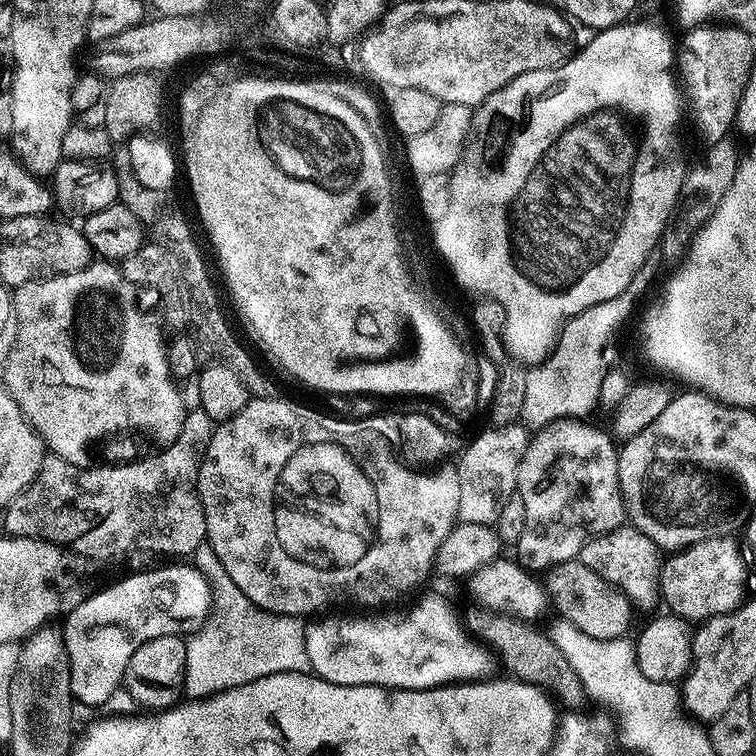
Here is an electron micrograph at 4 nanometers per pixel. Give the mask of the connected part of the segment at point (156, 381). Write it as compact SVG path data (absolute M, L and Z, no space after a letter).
M93 262L78 273L66 273L63 276L49 276L39 280L26 282L20 288L12 292L12 311L14 313L14 332L16 328L16 341L4 360L2 387L14 398L16 405L22 410L29 424L44 441L47 451L53 456L60 456L66 462L70 462L79 468L89 467L90 462L84 457L84 444L88 440L96 440L96 436L109 436L115 432L133 432L134 430L146 430L153 436L157 446L167 446L178 438L182 430L182 422L186 415L184 400L180 397L177 383L168 372L166 351L166 339L160 333L160 328L136 305L136 288L131 279L125 276L123 271L112 262Z

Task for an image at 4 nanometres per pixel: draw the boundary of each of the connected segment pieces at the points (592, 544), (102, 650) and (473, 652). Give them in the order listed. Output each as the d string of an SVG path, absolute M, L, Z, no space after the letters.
M621 526L604 532L600 536L593 536L587 540L580 548L578 557L583 564L590 570L594 570L594 574L598 574L608 584L613 584L616 589L627 598L633 609L648 612L660 600L660 566L662 563L661 549L656 547L656 543L650 538L646 538L646 534L642 534L637 528L631 526Z
M178 562L175 564L178 565L176 565L174 568L156 568L153 570L153 572L142 572L140 574L130 576L126 580L120 580L117 582L117 584L110 585L109 588L102 589L101 592L96 593L94 596L92 596L92 594L85 595L84 601L82 601L82 603L80 603L79 606L77 606L74 611L68 613L66 619L63 621L62 631L64 636L65 649L66 651L68 651L69 666L70 666L70 670L72 671L72 687L74 689L74 696L75 699L79 701L79 703L81 700L81 702L84 704L104 704L107 702L108 699L111 698L112 695L115 694L116 688L118 692L118 689L121 687L122 681L124 679L124 671L126 670L126 666L130 662L130 658L134 658L134 650L138 650L138 646L142 646L143 644L145 644L146 642L150 642L154 638L162 638L163 636L180 636L181 634L192 634L196 632L198 628L200 628L202 623L204 623L206 617L208 616L208 611L210 610L210 606L211 606L211 590L207 584L207 579L204 578L202 574L199 572L199 570L196 569L196 567L193 567L191 563Z
M424 596L417 604L412 604L401 612L392 611L396 610L348 616L345 620L340 616L321 615L316 618L321 620L313 619L305 623L306 654L310 658L311 671L326 682L342 686L373 684L383 688L439 688L441 684L480 682L493 675L493 653L479 639L471 640L464 633L455 610L442 597Z

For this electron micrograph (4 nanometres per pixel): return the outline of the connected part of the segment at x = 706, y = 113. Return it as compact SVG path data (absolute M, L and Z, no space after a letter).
M701 26L689 28L683 33L684 48L692 55L692 60L679 61L678 84L681 89L689 88L686 92L686 112L692 115L692 124L698 135L704 139L705 145L725 139L733 131L736 122L738 102L742 98L742 90L746 90L746 78L754 66L752 60L752 40L749 33L735 26Z

